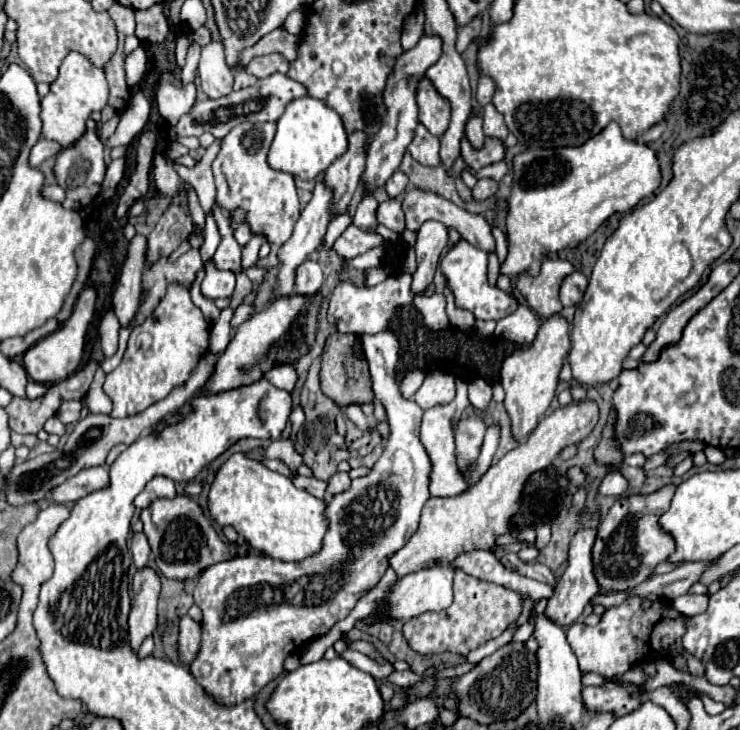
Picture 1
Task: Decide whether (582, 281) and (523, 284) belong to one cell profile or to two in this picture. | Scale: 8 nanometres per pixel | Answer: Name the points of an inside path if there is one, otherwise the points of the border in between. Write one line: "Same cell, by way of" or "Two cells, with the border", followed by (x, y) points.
Two cells, with the border (563, 307), (559, 297), (562, 282), (566, 276), (577, 271)

